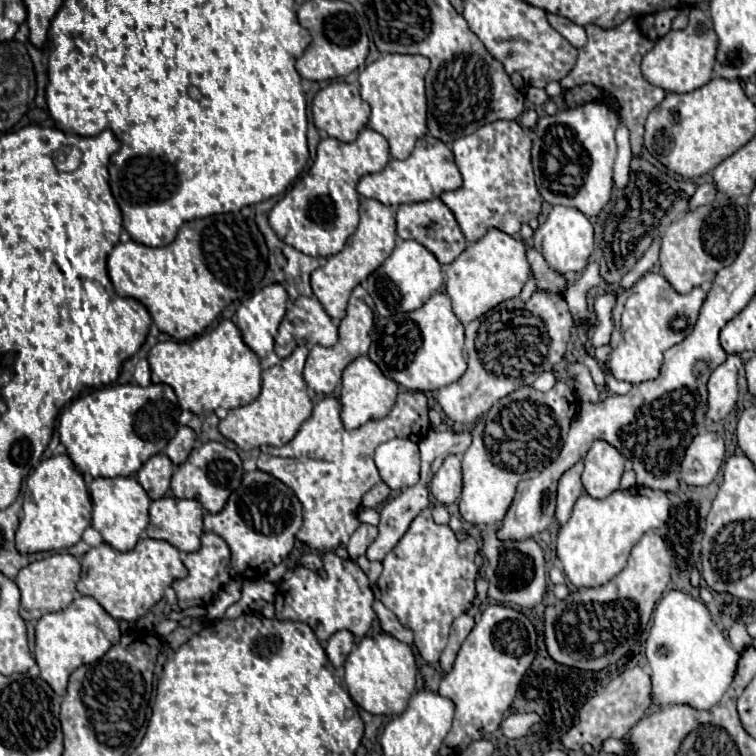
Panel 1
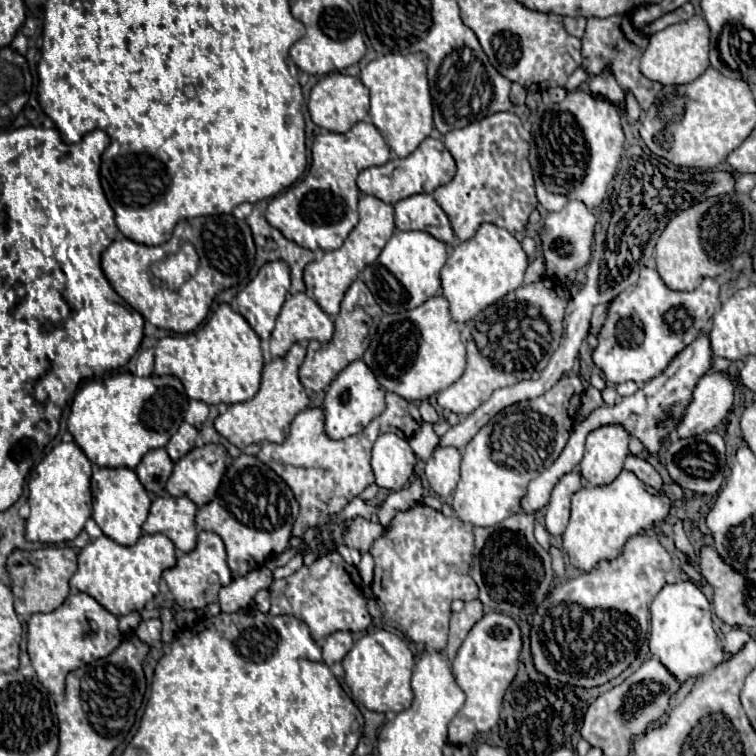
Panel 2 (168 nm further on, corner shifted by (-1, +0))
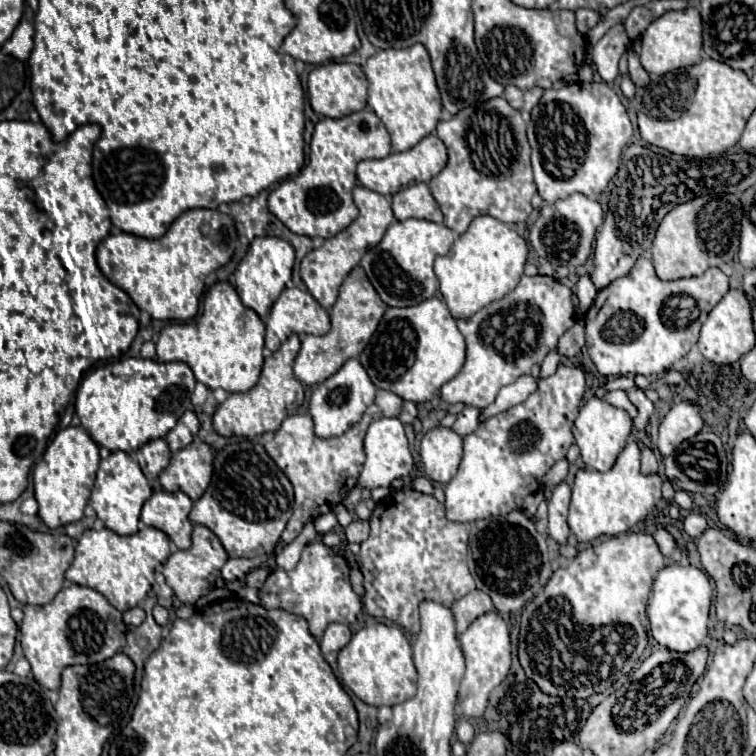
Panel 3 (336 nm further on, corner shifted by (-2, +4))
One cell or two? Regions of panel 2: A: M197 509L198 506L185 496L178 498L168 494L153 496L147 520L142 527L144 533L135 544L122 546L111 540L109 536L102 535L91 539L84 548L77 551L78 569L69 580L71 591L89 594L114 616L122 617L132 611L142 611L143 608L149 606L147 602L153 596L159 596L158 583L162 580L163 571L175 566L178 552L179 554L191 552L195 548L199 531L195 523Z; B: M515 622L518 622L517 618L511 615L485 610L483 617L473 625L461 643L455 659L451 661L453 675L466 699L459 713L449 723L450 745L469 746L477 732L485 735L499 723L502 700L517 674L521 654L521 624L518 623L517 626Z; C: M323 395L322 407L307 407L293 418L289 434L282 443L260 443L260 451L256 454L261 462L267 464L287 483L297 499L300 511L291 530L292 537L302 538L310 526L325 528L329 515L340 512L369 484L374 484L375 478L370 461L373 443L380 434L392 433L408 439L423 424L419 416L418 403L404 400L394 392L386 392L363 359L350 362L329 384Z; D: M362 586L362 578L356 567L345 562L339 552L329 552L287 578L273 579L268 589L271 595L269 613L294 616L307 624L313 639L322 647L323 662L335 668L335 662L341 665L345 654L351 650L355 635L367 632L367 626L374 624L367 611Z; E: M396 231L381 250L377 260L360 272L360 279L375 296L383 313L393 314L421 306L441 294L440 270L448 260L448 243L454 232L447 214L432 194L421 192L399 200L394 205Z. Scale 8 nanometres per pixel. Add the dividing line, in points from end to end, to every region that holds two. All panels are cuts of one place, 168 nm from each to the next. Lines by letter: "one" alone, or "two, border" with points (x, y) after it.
A: two, border (144, 533), (162, 533), (172, 543), (177, 552)
B: one
C: two, border (386, 392), (383, 411), (359, 431), (344, 438), (333, 439), (324, 432), (322, 407)
D: two, border (355, 634), (348, 630), (333, 631), (321, 644), (322, 646)
E: two, border (396, 229), (420, 229), (447, 244)

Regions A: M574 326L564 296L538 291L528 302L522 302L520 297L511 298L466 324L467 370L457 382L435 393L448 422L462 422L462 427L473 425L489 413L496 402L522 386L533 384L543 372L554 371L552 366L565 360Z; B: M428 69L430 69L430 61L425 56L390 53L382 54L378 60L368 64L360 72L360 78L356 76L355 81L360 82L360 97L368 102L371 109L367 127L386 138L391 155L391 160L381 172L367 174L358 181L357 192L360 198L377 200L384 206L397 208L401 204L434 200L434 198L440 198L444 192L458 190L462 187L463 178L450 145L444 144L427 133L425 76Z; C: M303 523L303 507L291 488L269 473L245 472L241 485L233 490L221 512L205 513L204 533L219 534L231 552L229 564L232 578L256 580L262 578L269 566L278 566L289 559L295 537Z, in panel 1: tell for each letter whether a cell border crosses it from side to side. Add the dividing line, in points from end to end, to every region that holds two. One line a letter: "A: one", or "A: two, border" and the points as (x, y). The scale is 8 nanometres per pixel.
A: one
B: two, border (427, 133), (415, 142), (405, 158), (391, 157)
C: one

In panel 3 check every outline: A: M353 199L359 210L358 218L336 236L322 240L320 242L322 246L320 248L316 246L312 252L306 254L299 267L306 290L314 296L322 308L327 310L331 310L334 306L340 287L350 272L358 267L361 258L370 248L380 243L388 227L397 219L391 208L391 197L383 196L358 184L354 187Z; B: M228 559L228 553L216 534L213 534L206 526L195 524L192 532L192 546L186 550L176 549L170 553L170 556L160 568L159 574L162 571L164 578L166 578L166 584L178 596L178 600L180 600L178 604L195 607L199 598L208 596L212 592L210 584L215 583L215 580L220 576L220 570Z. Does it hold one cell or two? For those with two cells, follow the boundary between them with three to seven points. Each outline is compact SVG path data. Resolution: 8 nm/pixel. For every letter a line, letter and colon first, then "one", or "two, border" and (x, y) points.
A: one
B: one

